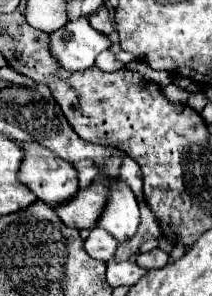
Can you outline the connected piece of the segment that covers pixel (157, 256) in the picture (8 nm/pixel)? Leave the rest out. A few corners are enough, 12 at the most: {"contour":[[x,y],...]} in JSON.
{"contour":[[159,248],[137,254],[135,262],[149,268],[161,268],[169,254]]}

